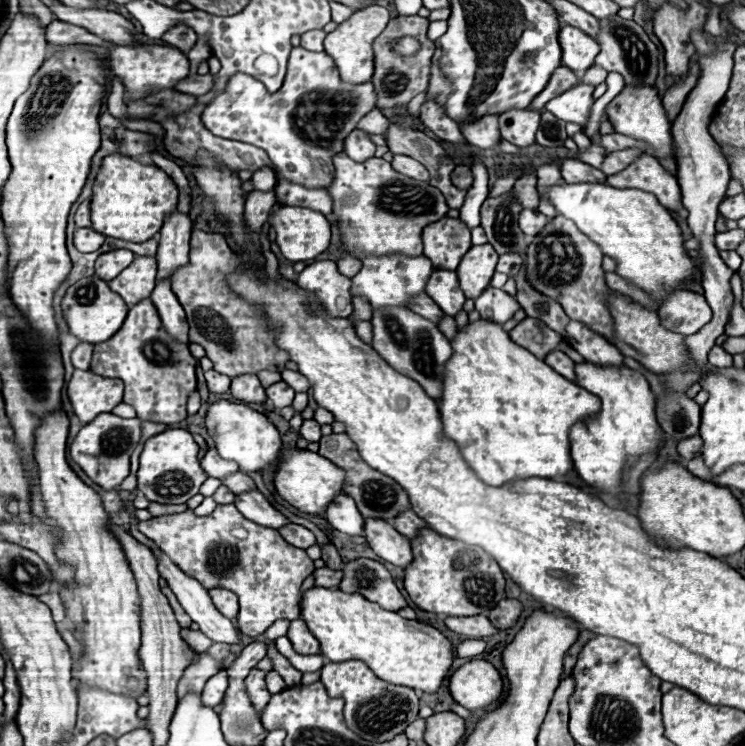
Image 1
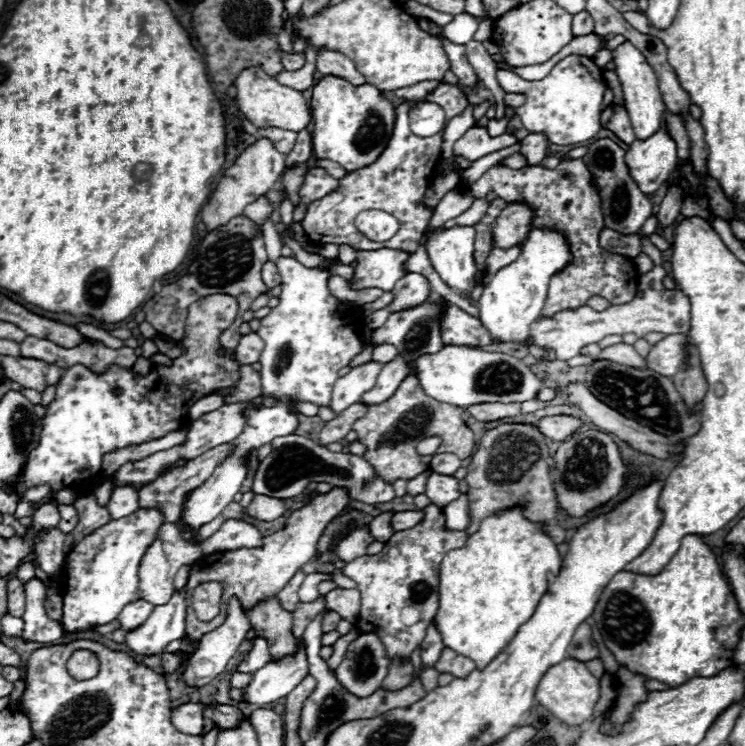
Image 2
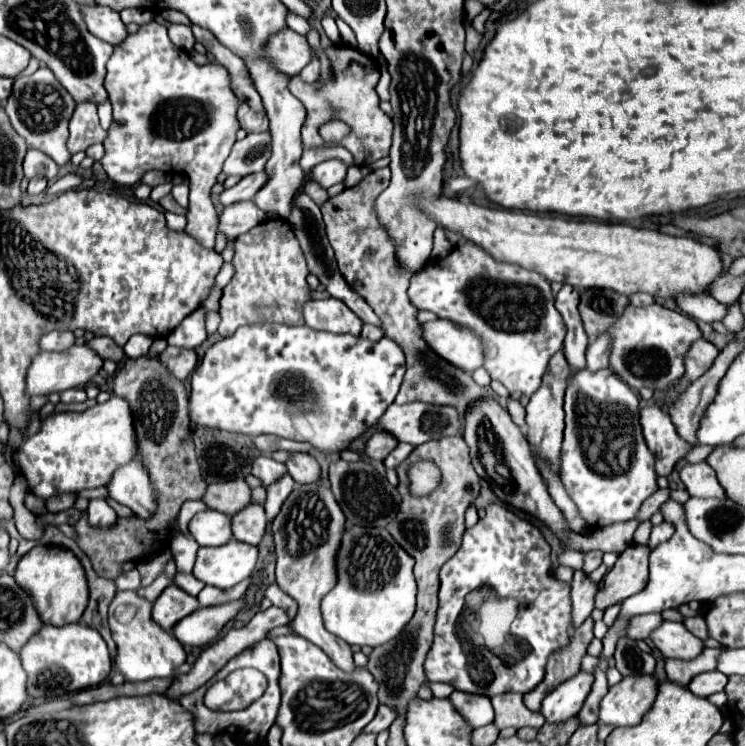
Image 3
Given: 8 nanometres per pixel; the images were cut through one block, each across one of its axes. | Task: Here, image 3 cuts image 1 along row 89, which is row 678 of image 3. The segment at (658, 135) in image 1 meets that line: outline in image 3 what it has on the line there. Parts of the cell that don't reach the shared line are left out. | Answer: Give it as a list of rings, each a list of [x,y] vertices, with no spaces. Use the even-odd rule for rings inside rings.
[[[626,676],[616,686],[610,686],[602,698],[600,722],[612,728],[640,724],[652,708],[656,692],[658,684],[654,676]]]

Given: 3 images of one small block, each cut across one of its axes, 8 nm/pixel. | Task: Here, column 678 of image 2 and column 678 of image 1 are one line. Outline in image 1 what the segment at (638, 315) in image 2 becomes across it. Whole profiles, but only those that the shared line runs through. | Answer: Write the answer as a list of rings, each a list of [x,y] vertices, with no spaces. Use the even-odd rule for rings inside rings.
[[[676,290],[658,308],[662,326],[678,334],[696,334],[712,320],[712,308],[702,294],[690,290]]]

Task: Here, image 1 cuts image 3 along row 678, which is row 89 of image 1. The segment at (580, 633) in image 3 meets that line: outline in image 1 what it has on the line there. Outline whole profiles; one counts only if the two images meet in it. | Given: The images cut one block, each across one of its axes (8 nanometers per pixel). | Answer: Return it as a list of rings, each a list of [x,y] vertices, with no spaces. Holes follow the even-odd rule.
[[[564,66],[556,68],[556,74],[552,74],[552,78],[548,80],[548,86],[534,98],[532,106],[528,106],[528,110],[542,110],[552,98],[556,98],[558,94],[566,92],[568,88],[578,84],[578,76],[572,74],[572,70],[564,70]]]

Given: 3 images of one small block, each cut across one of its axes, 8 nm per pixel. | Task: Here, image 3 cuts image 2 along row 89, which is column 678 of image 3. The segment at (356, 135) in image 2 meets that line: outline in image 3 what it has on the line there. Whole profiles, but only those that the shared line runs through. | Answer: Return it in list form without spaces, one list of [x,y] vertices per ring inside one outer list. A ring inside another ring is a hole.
[[[660,304],[650,306],[626,306],[624,314],[606,330],[610,336],[610,370],[618,374],[630,388],[650,388],[662,392],[670,382],[684,374],[684,352],[688,344],[702,336],[696,322],[676,310],[668,310]]]

